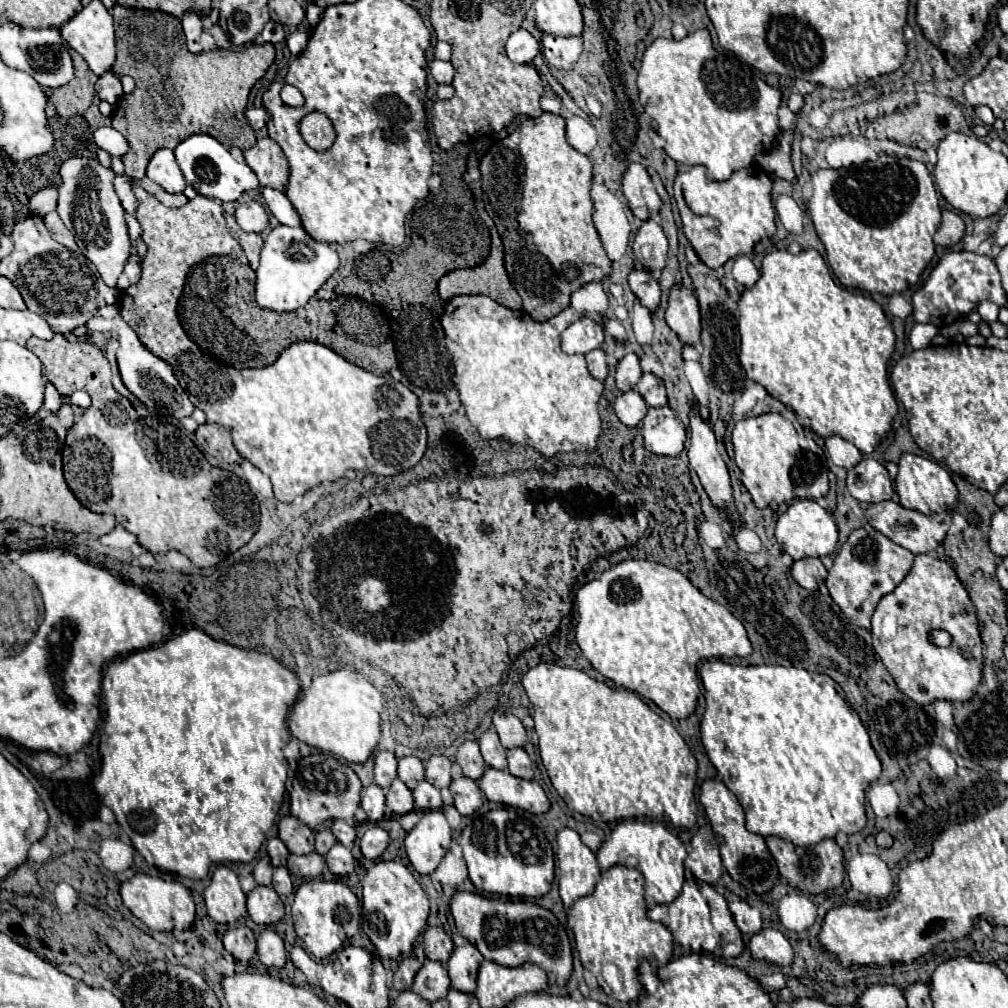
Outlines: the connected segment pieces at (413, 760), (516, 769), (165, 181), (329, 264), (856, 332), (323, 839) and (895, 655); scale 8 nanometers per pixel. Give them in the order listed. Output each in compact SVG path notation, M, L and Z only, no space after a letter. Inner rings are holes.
M405 756L405 758L399 758L397 774L399 774L399 778L413 790L413 788L425 778L423 762L421 762L417 756Z
M511 748L507 750L507 762L509 762L509 772L517 778L533 778L533 762L529 754L523 748Z
M157 150L147 166L147 176L171 194L181 194L187 186L183 172L179 170L179 164L173 156L173 150Z
M277 226L265 238L261 250L261 264L257 268L255 300L261 308L275 312L291 312L309 302L311 296L327 282L327 278L337 270L339 258L329 244L313 240L303 228Z
M775 250L763 258L761 278L757 280L757 284L753 288L747 288L741 294L739 314L741 314L739 316L739 332L741 332L741 356L739 356L739 360L741 360L741 366L745 368L747 378L765 386L765 390L773 398L777 398L779 402L789 406L799 418L805 418L809 428L813 432L817 432L821 438L841 436L841 438L853 442L863 454L871 454L879 446L879 442L889 434L891 424L897 416L897 400L895 400L895 394L893 394L893 390L889 386L889 378L887 378L887 364L889 364L889 358L895 350L895 334L893 334L893 328L887 322L881 306L877 302L873 302L869 296L853 294L853 292L841 288L839 284L835 284L835 280L831 278L831 274L827 270L825 260L821 258L821 254L817 250L803 250L799 254L791 254L787 250Z
M321 830L321 832L315 834L315 850L317 850L321 856L325 856L335 842L337 842L337 840L335 840L335 836L331 834L331 830Z
M927 554L915 556L915 564L905 580L875 608L873 648L883 660L897 688L913 702L925 706L935 700L965 702L973 696L981 680L983 656L975 606L957 578L953 566ZM945 630L951 634L949 646L929 642L929 632Z

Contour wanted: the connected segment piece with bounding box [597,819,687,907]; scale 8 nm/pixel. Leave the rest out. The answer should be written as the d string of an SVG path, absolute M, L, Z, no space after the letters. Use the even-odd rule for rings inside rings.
M637 819L620 821L615 826L615 830L611 832L611 836L599 848L597 862L599 862L601 870L607 870L615 864L625 864L627 856L637 856L637 870L641 870L645 876L644 898L649 907L655 906L655 904L669 904L679 896L683 880L685 880L683 862L687 858L687 850L683 846L683 842L675 834L671 834L663 824ZM657 844L661 844L661 848L665 846L665 852L657 852ZM675 844L679 844L677 852L675 852Z

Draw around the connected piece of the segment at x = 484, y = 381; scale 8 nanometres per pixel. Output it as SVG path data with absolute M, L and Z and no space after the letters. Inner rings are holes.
M457 296L447 304L441 324L447 338L447 350L453 356L455 388L469 422L479 430L483 440L505 440L509 444L531 446L543 456L595 450L603 432L597 410L603 382L589 374L583 354L567 356L561 350L561 332L579 318L581 316L569 306L547 322L535 322L527 312L509 310L489 296Z

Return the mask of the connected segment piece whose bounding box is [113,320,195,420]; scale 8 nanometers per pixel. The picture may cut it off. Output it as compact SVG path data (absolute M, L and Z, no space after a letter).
M119 320L113 326L113 330L119 334L117 364L119 364L119 372L121 372L123 384L129 388L129 392L133 392L143 404L159 404L159 406L165 406L179 420L185 418L185 416L191 416L193 410L195 410L195 406L185 396L183 388L177 384L177 378L173 376L173 370L169 368L169 364L165 364L161 358L153 356L147 348L141 348L141 342L137 340L135 332L125 322Z

